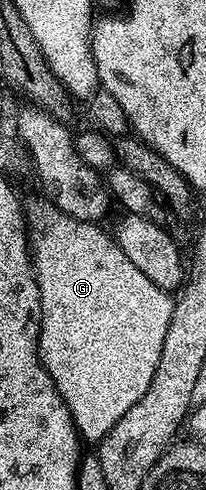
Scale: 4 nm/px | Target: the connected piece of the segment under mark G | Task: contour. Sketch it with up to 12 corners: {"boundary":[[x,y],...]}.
{"boundary":[[27,209],[41,362],[99,443],[174,298],[100,224]]}

